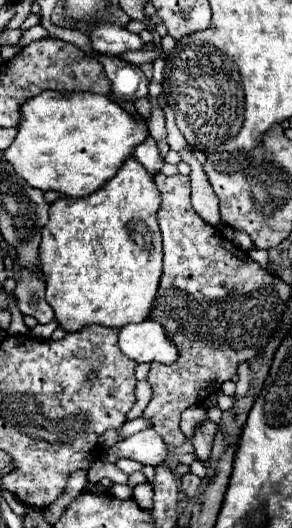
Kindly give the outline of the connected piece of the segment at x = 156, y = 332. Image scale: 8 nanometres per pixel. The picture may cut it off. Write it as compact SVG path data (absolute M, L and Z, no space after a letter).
M156 320L128 324L118 332L118 346L124 356L136 362L176 362L178 350Z

